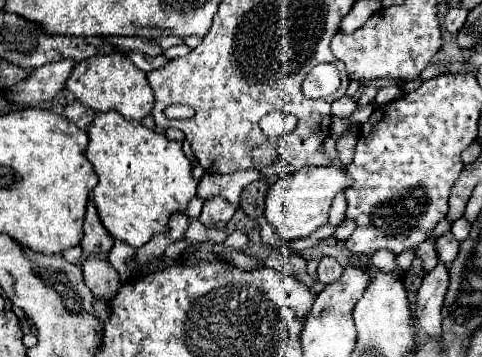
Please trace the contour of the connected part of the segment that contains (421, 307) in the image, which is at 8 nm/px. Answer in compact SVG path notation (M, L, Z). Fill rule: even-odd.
M439 263L431 273L423 277L423 283L417 291L415 315L419 315L419 327L433 339L443 335L441 331L441 307L449 287L449 273L443 263Z

